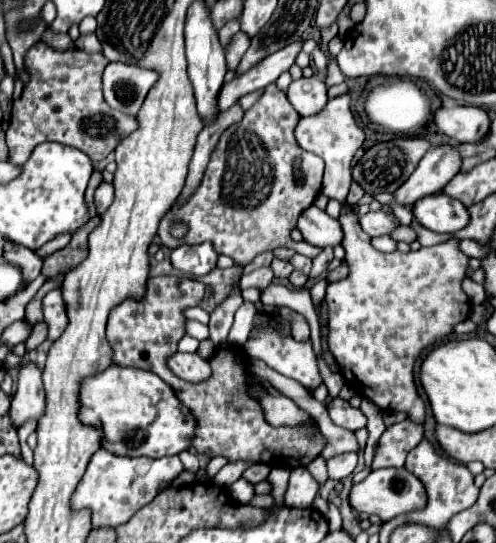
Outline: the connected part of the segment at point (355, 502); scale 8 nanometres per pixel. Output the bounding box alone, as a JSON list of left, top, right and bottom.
[348,468,424,522]

